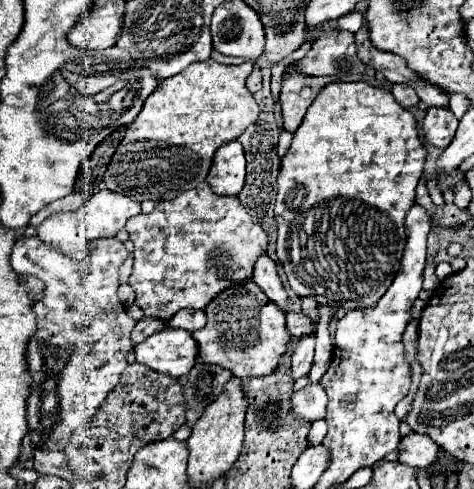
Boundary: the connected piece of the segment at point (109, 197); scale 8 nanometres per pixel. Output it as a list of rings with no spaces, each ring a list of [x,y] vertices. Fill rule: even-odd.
[[[108,190],[96,192],[80,210],[76,212],[60,212],[50,218],[46,218],[38,226],[38,236],[62,250],[64,254],[70,254],[74,258],[84,258],[88,254],[88,242],[100,236],[114,236],[118,230],[124,228],[124,224],[140,212],[140,204],[132,198]]]

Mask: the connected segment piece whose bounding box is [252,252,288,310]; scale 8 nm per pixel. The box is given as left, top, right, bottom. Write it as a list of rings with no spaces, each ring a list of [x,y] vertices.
[[[266,252],[260,254],[258,260],[256,260],[252,280],[264,290],[264,294],[270,300],[274,300],[274,304],[278,308],[286,310],[286,298],[288,298],[288,294],[286,294],[286,290],[284,290],[284,286],[280,282],[280,276],[276,272],[276,264],[270,260],[270,256]]]

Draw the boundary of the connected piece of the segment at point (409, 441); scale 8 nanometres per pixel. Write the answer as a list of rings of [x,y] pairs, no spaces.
[[[410,432],[400,440],[398,450],[400,450],[398,462],[412,468],[428,468],[428,464],[436,462],[440,446],[426,434]]]

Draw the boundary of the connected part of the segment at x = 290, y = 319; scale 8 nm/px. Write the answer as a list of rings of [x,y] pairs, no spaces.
[[[286,312],[286,330],[290,336],[304,336],[310,334],[314,328],[312,322],[308,322],[308,318],[304,318],[302,314]]]

